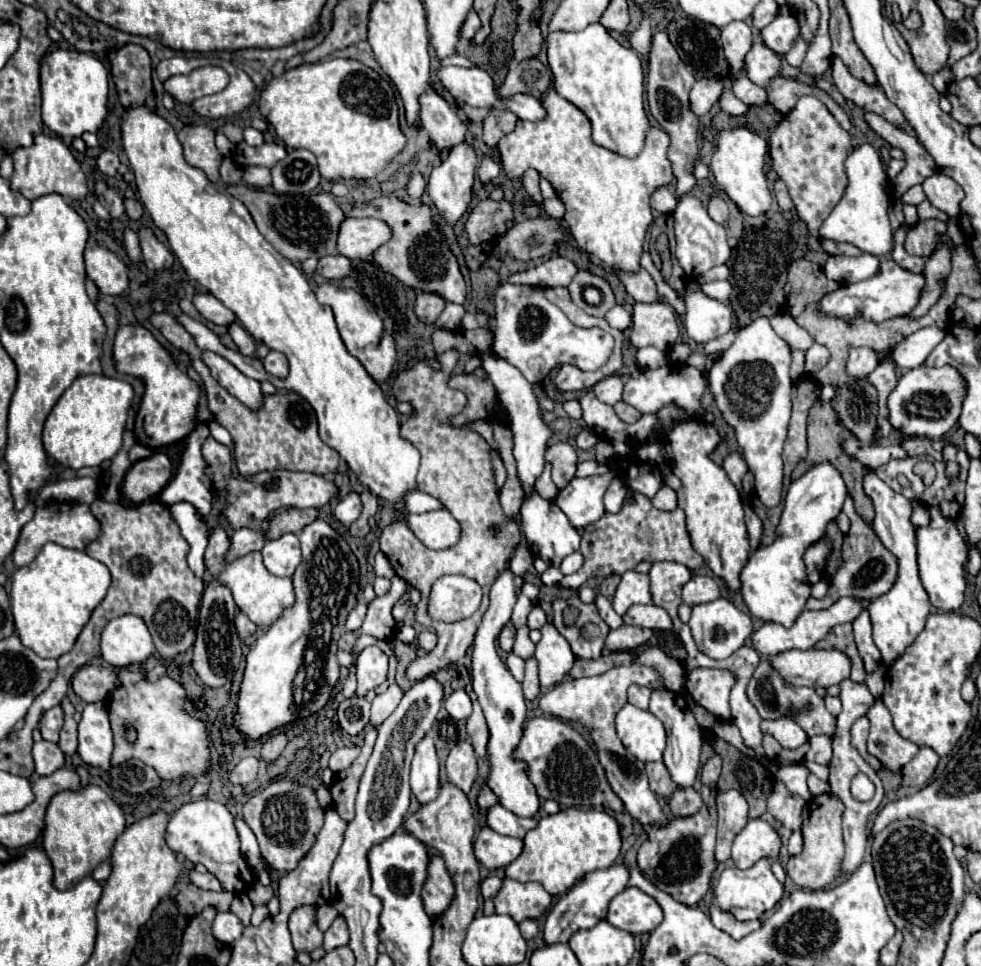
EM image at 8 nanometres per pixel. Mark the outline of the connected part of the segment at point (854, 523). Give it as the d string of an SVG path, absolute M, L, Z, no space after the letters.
M847 496L845 498L845 504L843 504L843 512L849 516L851 520L851 528L849 532L845 534L845 540L843 540L843 548L841 548L841 554L843 554L843 564L837 568L835 576L831 578L829 582L829 592L825 598L821 600L815 600L815 598L809 598L805 608L807 610L827 610L831 608L839 598L843 596L849 596L849 598L857 598L857 600L871 600L871 598L877 598L881 594L885 594L895 578L897 578L897 560L895 556L883 548L883 544L879 542L879 538L875 536L875 532L871 530L869 524L865 524L855 508L853 508L853 498Z

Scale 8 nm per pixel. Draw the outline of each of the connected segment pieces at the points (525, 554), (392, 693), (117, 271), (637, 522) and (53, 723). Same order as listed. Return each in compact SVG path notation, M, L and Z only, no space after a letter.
M525 544L517 546L511 562L509 562L509 568L517 574L525 574L525 568L529 568L533 564L533 554L529 552L529 548Z
M391 684L385 694L375 696L369 724L371 724L373 728L377 728L379 724L383 724L383 722L393 714L393 710L397 708L399 702L401 702L401 688L399 688L397 684Z
M103 246L85 250L85 268L87 276L95 282L103 296L123 294L129 288L129 274L125 262Z
M635 494L633 504L625 502L619 514L605 512L605 516L601 516L597 522L585 526L579 552L585 556L585 564L575 574L569 574L563 578L563 586L571 590L577 590L589 578L625 574L633 570L639 562L653 564L653 562L671 560L671 562L685 564L691 572L703 566L703 556L699 556L689 542L683 510L675 508L673 512L659 512L651 506L651 500L641 494Z
M53 706L51 710L47 710L39 722L39 730L41 730L43 740L57 742L63 722L65 722L65 712L61 706Z

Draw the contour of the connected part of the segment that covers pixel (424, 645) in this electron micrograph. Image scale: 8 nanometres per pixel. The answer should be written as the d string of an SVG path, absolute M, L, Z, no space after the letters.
M425 630L425 632L421 632L421 634L417 636L417 646L419 646L421 650L425 650L425 652L431 652L436 644L437 635L432 631Z

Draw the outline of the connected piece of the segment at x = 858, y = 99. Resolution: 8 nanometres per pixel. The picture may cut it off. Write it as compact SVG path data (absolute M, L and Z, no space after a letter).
M837 56L833 58L833 80L835 80L835 86L839 88L839 92L847 100L855 102L865 112L875 112L875 114L883 116L885 120L905 128L907 122L905 122L901 110L887 100L885 92L875 84L865 84L865 80L857 80L849 72L849 68L845 68L843 60Z

